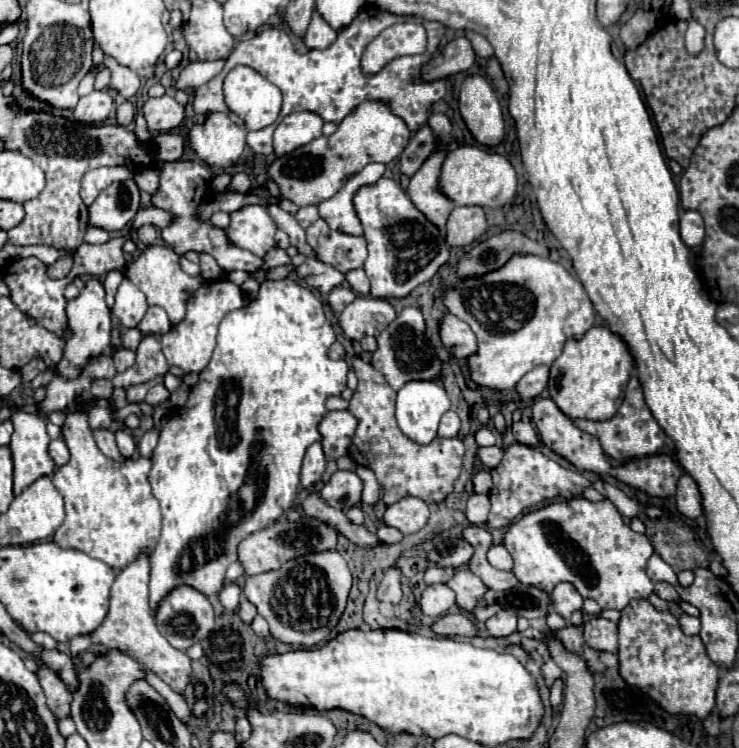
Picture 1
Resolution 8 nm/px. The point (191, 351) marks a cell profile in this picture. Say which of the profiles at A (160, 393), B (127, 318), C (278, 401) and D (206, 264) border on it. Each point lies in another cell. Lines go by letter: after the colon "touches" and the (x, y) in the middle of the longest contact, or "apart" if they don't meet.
A: apart
B: apart
C: touches (217, 334)
D: touches (213, 280)

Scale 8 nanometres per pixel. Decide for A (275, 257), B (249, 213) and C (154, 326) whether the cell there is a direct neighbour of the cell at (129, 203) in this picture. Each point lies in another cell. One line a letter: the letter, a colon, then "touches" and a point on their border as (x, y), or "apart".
A: apart
B: apart
C: apart

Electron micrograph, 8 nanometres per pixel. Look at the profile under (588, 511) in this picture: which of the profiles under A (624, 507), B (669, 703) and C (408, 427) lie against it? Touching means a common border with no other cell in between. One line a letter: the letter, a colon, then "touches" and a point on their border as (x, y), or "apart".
A: touches (614, 506)
B: touches (632, 599)
C: apart

